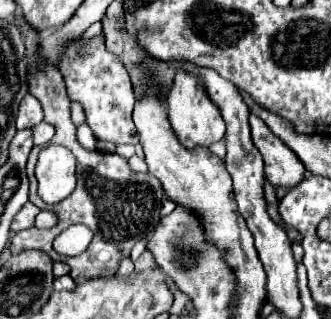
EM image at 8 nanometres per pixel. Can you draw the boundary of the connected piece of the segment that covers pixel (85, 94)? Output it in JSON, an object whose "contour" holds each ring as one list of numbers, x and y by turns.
{"contour":[[102,33,90,41,82,41,82,37,72,39,72,43,68,43,68,51,64,51,64,59,58,63,58,69,63,75,70,100,82,105,86,122,97,139,114,145,138,143,138,131,132,121,132,107,136,101,132,81,120,59,106,49]]}

